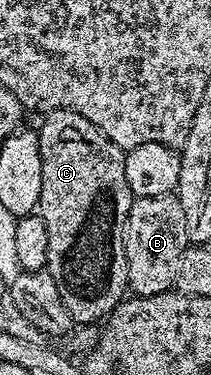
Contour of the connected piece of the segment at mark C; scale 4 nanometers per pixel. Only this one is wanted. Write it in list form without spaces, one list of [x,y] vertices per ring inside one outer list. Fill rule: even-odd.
[[[52,111],[43,119],[46,120],[42,127],[37,128],[42,184],[36,211],[42,216],[44,225],[48,225],[48,257],[45,270],[49,271],[52,281],[56,281],[56,289],[60,289],[60,297],[64,297],[64,305],[74,318],[75,324],[97,324],[123,302],[128,291],[126,222],[135,198],[132,189],[128,189],[128,173],[124,173],[126,157],[123,148],[117,147],[105,133],[96,129],[92,121],[80,117],[80,113]]]

